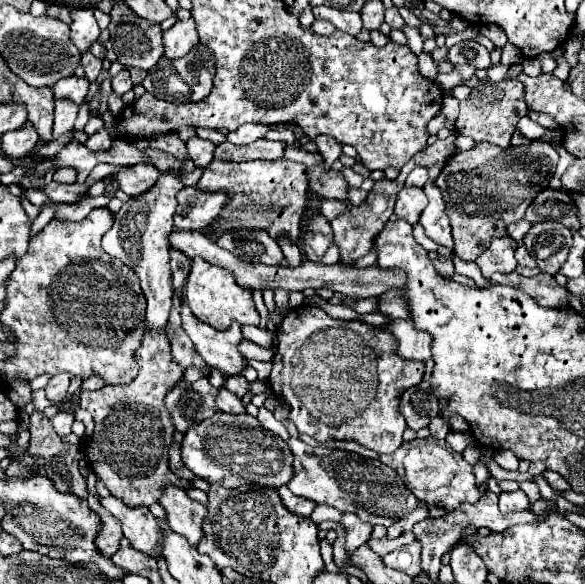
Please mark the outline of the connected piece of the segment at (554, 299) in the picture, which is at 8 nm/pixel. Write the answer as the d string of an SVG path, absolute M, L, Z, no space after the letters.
M516 272L510 274L494 274L488 278L490 284L504 284L504 286L514 286L522 292L526 292L530 298L534 298L540 306L546 308L568 308L568 292L566 288L558 286L554 276L540 272L534 278L520 276Z

